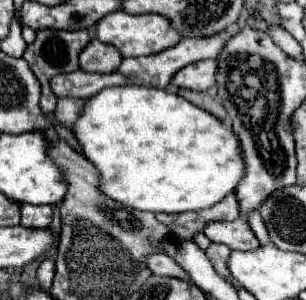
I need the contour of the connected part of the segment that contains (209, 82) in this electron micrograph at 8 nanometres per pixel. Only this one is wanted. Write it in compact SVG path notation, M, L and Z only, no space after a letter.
M201 60L193 62L185 68L181 68L171 82L173 90L185 88L185 90L197 90L205 92L211 86L215 86L215 74L217 74L217 62L215 60Z

